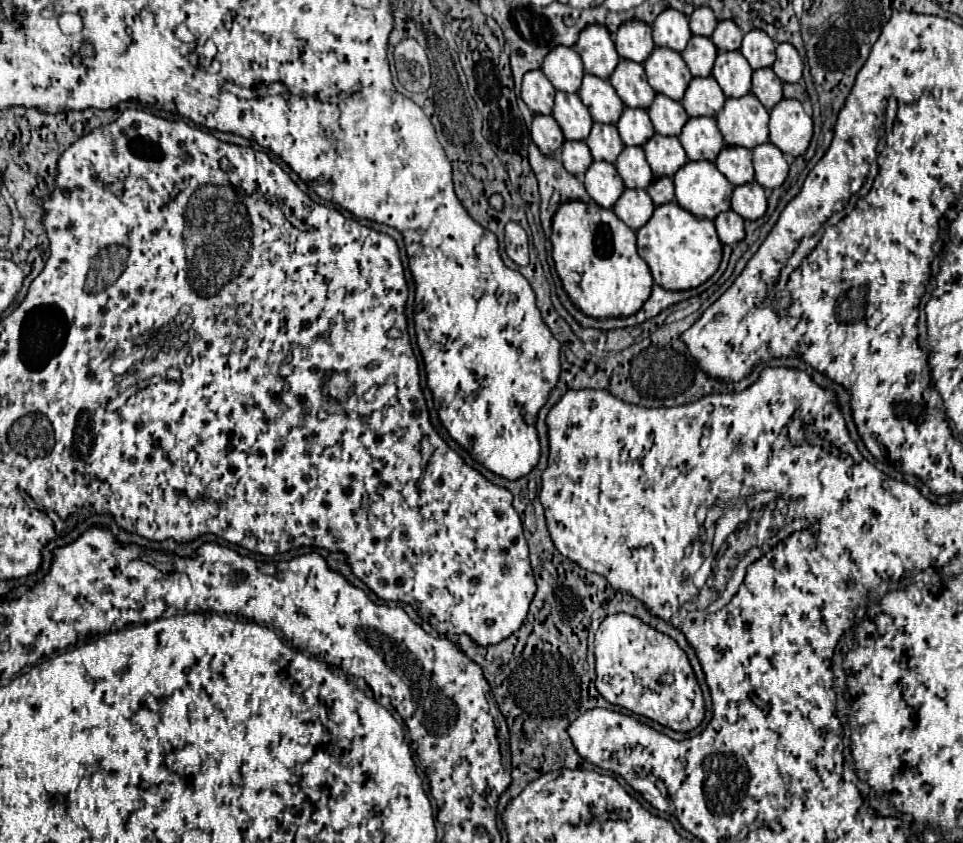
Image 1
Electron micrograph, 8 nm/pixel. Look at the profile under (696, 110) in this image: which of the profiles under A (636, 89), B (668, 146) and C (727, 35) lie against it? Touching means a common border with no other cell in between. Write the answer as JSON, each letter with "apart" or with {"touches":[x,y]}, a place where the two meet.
{"A":"apart","B":"apart","C":"apart"}

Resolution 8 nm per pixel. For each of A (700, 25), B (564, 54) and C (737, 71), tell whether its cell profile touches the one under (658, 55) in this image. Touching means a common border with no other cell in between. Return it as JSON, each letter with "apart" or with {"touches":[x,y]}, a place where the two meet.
{"A":"apart","B":"apart","C":"apart"}

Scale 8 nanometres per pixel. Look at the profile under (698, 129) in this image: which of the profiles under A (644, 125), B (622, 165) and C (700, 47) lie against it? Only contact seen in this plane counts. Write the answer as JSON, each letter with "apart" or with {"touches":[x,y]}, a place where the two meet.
{"A":"apart","B":"apart","C":"apart"}

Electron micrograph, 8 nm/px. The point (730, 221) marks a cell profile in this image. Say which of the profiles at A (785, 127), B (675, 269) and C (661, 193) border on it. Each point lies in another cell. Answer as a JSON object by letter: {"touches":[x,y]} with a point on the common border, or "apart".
{"A":"apart","B":{"touches":[716,232]},"C":"apart"}

